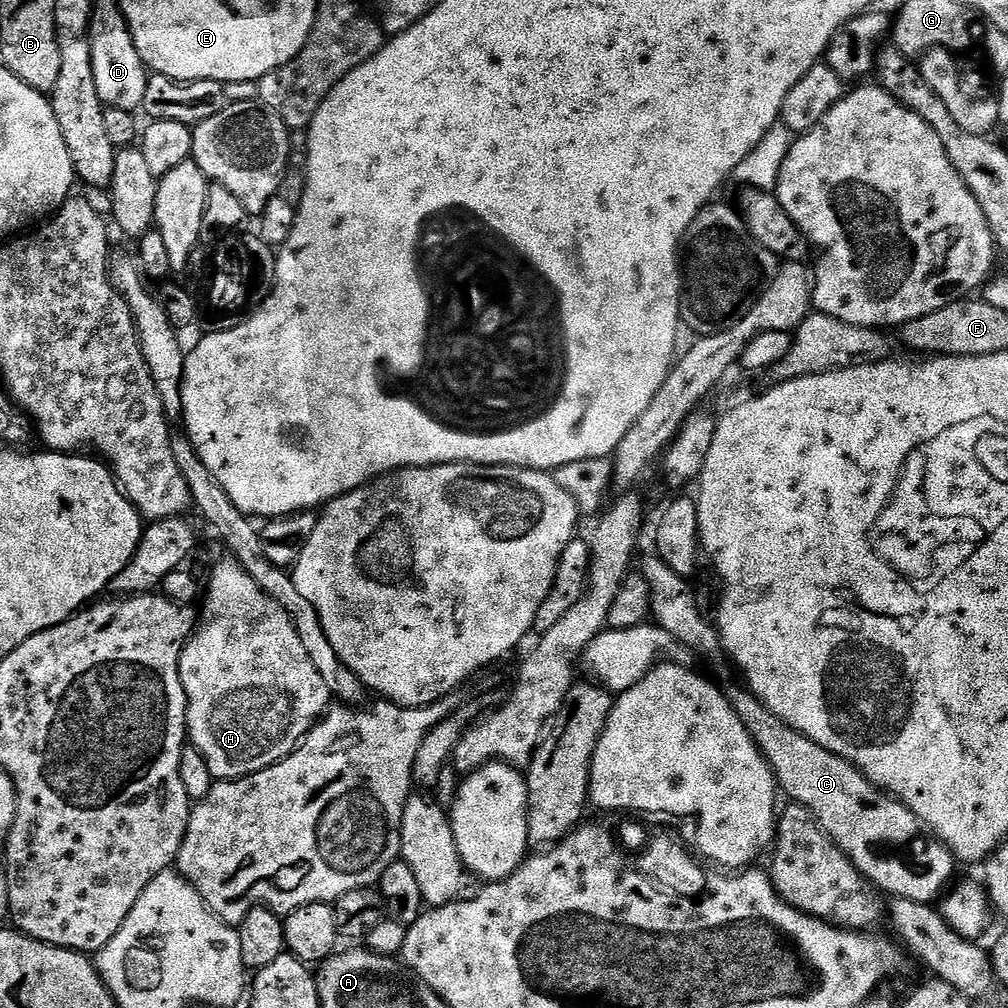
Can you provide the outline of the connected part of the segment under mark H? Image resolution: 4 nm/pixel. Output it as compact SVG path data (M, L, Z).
M225 558L225 560L220 560L213 566L212 573L208 576L208 584L206 580L206 591L203 593L203 600L204 612L202 608L202 616L203 619L205 616L208 621L205 624L203 621L196 631L192 633L180 655L180 681L182 682L182 690L186 694L186 702L188 703L188 709L186 710L186 722L188 723L186 736L190 741L191 747L198 750L198 754L202 756L206 766L210 768L210 774L217 781L241 780L244 776L266 770L270 765L286 759L299 746L305 734L315 726L316 721L324 715L329 707L328 687L326 682L322 682L322 677L318 674L318 670L314 670L314 664L310 662L310 658L306 658L306 650L302 646L302 638L296 633L296 627L292 624L288 611L278 601L271 600L260 589L258 582L254 582L254 578L250 578L250 574L246 574L246 570L237 560Z

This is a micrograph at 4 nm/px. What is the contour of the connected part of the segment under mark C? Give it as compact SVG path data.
M739 687L727 689L728 701L732 704L734 714L738 714L742 726L746 726L746 734L754 738L758 750L764 755L764 761L772 768L779 791L783 795L785 792L791 803L801 804L803 808L810 810L812 819L819 824L820 829L844 851L851 864L865 878L871 880L881 893L889 892L887 895L892 898L901 896L914 902L932 904L935 896L939 897L953 883L952 871L958 868L958 864L952 853L939 840L927 835L920 836L920 819L909 812L899 800L871 784L853 764L838 758L838 754L830 754L830 750L810 742L810 738L798 734L798 730L786 726L747 687Z

